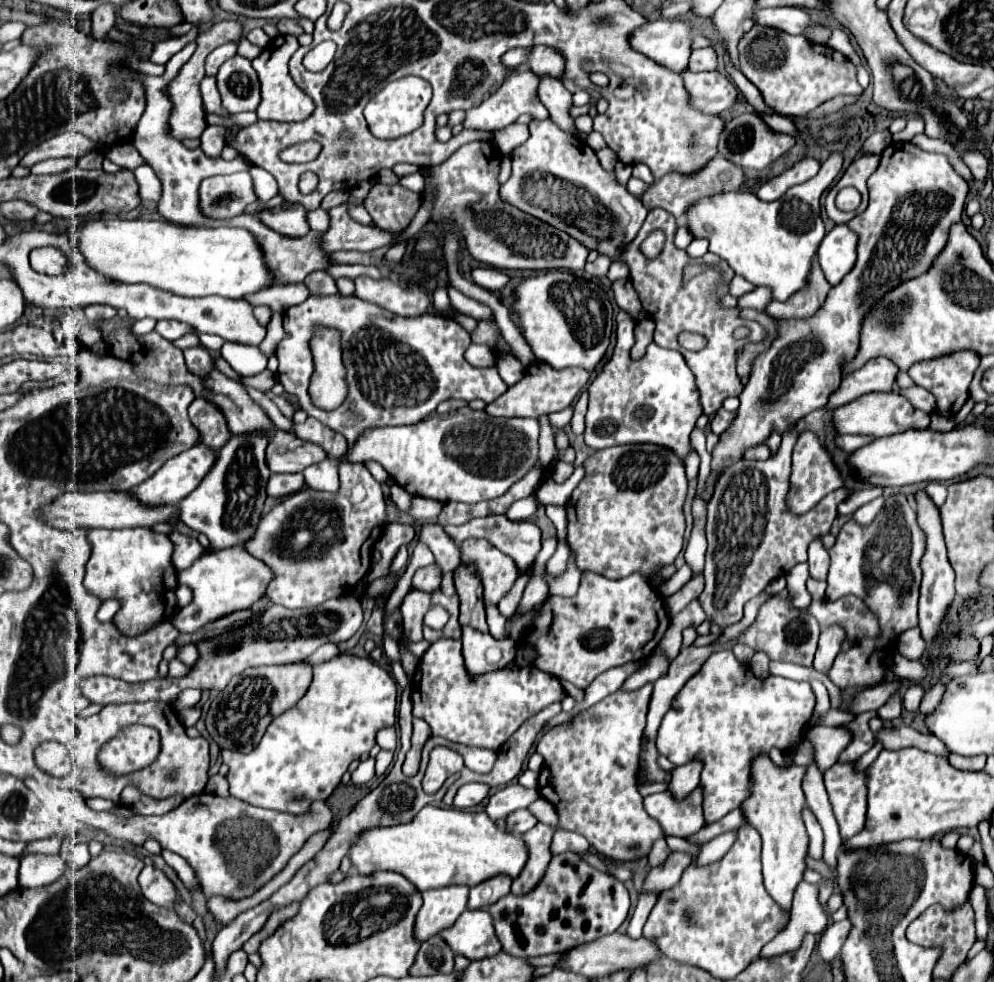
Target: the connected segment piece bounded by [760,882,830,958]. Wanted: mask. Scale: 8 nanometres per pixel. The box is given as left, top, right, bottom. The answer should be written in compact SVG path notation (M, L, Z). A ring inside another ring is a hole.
M800 882L796 892L794 892L794 902L792 902L792 912L790 912L790 922L780 932L774 940L770 940L760 956L762 958L772 958L778 954L786 954L792 950L798 950L802 946L802 938L806 934L822 936L822 932L828 926L828 908L820 906L818 898L818 884L808 884Z

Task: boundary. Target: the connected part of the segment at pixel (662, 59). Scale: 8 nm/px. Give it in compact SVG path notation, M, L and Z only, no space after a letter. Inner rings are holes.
M654 20L634 32L634 50L654 58L670 70L688 66L692 54L692 26L686 20Z

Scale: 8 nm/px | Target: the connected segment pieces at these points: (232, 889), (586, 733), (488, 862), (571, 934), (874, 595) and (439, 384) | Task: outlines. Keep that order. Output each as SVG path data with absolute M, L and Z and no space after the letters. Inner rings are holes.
M202 792L198 796L190 796L176 810L164 816L134 816L130 820L120 820L110 812L92 812L92 820L86 820L84 798L72 794L72 800L60 808L60 814L66 816L64 820L90 824L110 836L124 838L134 844L144 844L146 838L154 838L162 848L172 850L190 862L206 898L220 894L230 900L240 900L252 896L270 882L270 878L288 864L312 834L330 826L332 810L326 802L314 800L310 808L312 812L306 816L292 816L250 806L234 796L220 798L216 794Z
M650 682L636 692L616 690L602 702L594 704L590 710L580 712L574 722L566 722L562 726L544 732L536 748L538 754L544 756L544 774L548 774L548 784L546 788L540 788L540 794L556 806L560 816L560 828L584 834L590 846L600 856L616 862L630 862L646 856L652 842L662 836L662 828L642 808L642 796L638 792L638 786L634 786L634 772L638 770L640 740L646 726L650 696L652 696Z
M426 806L408 824L364 832L352 846L350 858L356 872L362 876L392 870L406 876L420 892L424 892L452 884L472 888L498 874L506 874L514 880L526 866L528 848L522 838L500 830L486 812L472 814L456 808Z
M564 852L558 856L552 856L552 862L542 878L542 882L532 890L530 894L518 898L514 894L508 894L502 898L502 902L496 902L494 906L488 906L486 910L494 918L494 928L496 934L502 942L504 952L518 956L518 958L534 958L534 956L544 956L544 954L564 954L566 950L572 950L584 942L592 942L600 936L612 934L620 928L620 924L626 920L630 908L630 898L628 890L624 888L622 882L616 878L588 866L584 860L580 860L578 854L574 852Z
M904 494L886 498L886 506L882 508L882 514L878 514L874 526L870 530L862 530L856 522L846 522L834 542L834 546L828 550L830 554L830 572L828 572L828 588L826 588L826 600L838 600L846 594L854 594L870 606L878 618L880 628L888 640L894 640L904 630L918 626L918 588L922 578L920 560L926 552L926 534L916 522L916 510L906 502Z
M340 294L320 298L310 296L302 304L288 308L282 318L286 336L276 348L276 356L280 360L280 384L288 394L298 398L300 408L304 408L308 416L344 434L348 450L352 450L366 430L420 422L434 414L436 406L444 400L462 398L470 402L478 398L490 404L508 390L496 366L476 368L466 362L464 352L470 346L470 334L452 318L438 314L398 318L370 302L362 302L356 296L342 298ZM316 328L334 328L340 332L348 396L336 410L318 408L312 404L308 392L310 378L314 374L310 338L314 338Z

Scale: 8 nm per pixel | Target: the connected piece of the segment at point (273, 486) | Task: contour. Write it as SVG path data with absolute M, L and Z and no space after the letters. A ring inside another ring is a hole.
M272 474L266 488L268 488L268 496L286 498L306 488L306 482L302 474Z

